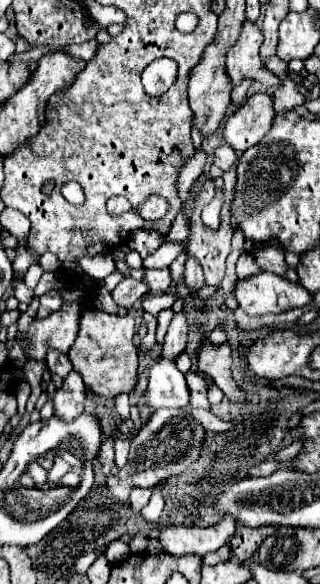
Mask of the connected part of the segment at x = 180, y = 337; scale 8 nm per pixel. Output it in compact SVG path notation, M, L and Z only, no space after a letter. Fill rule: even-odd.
M182 310L182 312L176 312L172 318L172 324L162 344L162 356L176 358L186 348L186 340L188 340L188 314Z

